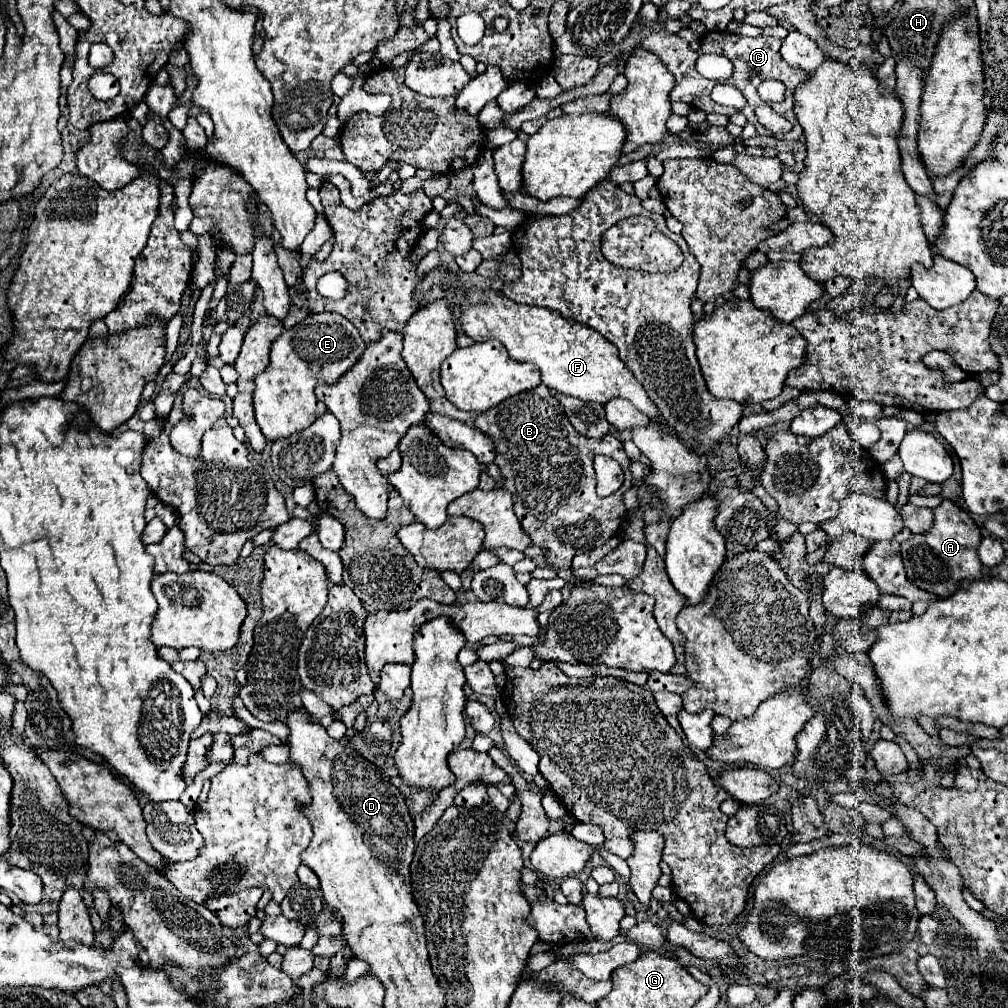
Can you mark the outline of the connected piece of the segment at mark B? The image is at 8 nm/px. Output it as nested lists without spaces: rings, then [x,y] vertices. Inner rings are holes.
[[[542,383],[530,391],[512,395],[506,401],[502,401],[500,405],[480,413],[474,427],[494,439],[494,443],[496,443],[496,461],[494,463],[500,467],[500,471],[506,479],[502,487],[506,487],[514,495],[514,511],[522,523],[522,529],[530,535],[532,545],[546,549],[544,559],[548,561],[548,565],[552,565],[554,569],[568,569],[572,565],[574,555],[586,553],[594,547],[600,547],[610,537],[614,537],[618,533],[618,529],[626,517],[622,493],[632,487],[632,473],[630,473],[632,461],[626,457],[622,441],[618,441],[614,435],[606,435],[604,439],[588,439],[588,437],[580,435],[568,421],[556,395]],[[594,455],[608,455],[622,465],[624,483],[618,491],[620,495],[610,495],[604,499],[596,495],[596,485],[594,485],[596,479],[594,479],[594,467],[592,467]]]

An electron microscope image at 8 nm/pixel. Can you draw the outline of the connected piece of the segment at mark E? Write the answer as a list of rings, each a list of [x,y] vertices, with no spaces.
[[[334,311],[308,315],[292,329],[286,329],[272,343],[270,365],[254,379],[254,411],[264,437],[270,441],[290,437],[316,421],[326,411],[326,405],[318,401],[314,387],[320,381],[332,383],[342,377],[356,363],[364,345],[358,329]]]

